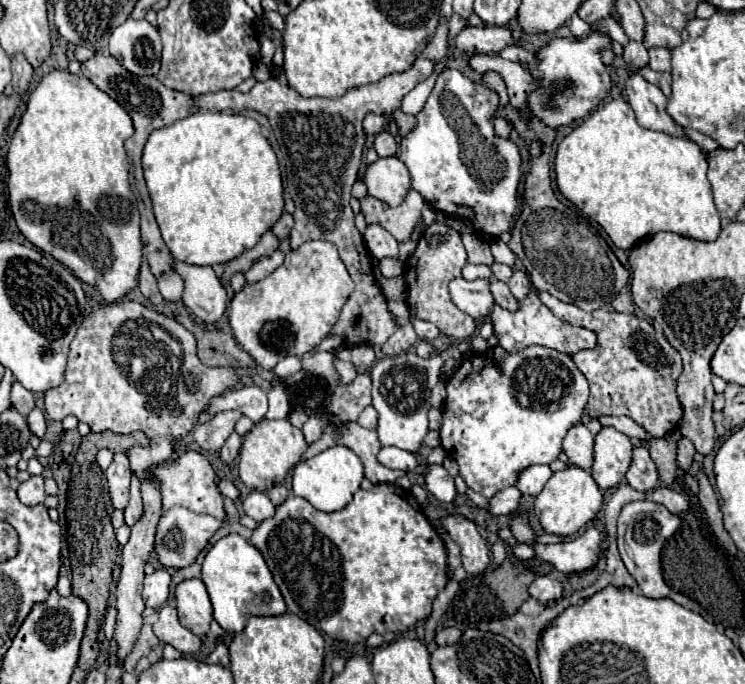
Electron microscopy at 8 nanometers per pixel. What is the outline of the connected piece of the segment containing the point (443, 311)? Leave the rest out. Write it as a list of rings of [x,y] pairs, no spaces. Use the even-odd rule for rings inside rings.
[[[444,223],[430,225],[418,239],[418,247],[414,255],[404,263],[404,279],[406,279],[406,301],[416,309],[414,317],[434,323],[444,335],[452,341],[462,341],[470,337],[476,329],[476,323],[470,315],[462,313],[450,299],[448,283],[454,277],[460,277],[462,267],[466,265],[466,251],[460,239],[460,233]]]

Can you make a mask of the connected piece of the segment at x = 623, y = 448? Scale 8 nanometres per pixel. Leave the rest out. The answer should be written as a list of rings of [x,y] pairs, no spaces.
[[[602,427],[598,431],[592,477],[602,491],[616,487],[624,479],[630,467],[632,447],[632,441],[614,427]]]

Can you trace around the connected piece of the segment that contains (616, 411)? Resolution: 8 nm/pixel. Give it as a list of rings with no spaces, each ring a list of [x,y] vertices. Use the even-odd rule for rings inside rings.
[[[540,293],[540,301],[562,321],[570,325],[582,325],[598,335],[594,349],[578,351],[572,355],[574,363],[584,371],[590,383],[590,401],[586,415],[592,419],[602,415],[626,415],[640,423],[652,437],[664,437],[668,431],[676,429],[684,411],[676,395],[676,383],[682,375],[682,357],[668,343],[662,331],[654,329],[650,321],[638,315],[610,313],[598,309],[586,313],[576,305],[560,303],[548,293]]]

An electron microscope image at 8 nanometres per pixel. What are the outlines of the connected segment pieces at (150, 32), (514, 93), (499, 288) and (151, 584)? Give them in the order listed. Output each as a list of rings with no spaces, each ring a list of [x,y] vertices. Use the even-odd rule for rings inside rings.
[[[126,19],[110,35],[110,55],[134,75],[158,75],[162,41],[146,19]]]
[[[474,55],[470,57],[470,67],[478,73],[486,73],[488,69],[500,73],[502,79],[506,81],[512,107],[522,115],[524,121],[530,121],[524,105],[528,91],[536,89],[536,81],[526,73],[526,69],[520,63],[512,63],[508,59],[502,59],[500,55]]]
[[[496,281],[496,283],[490,285],[490,291],[492,291],[492,295],[494,295],[494,299],[496,299],[496,303],[500,307],[504,307],[508,311],[518,311],[520,303],[518,303],[518,299],[514,299],[514,295],[510,293],[510,289],[508,289],[506,283]]]
[[[158,569],[152,575],[146,575],[144,591],[142,591],[146,607],[154,607],[154,609],[162,607],[170,595],[170,583],[172,577],[166,569]]]

